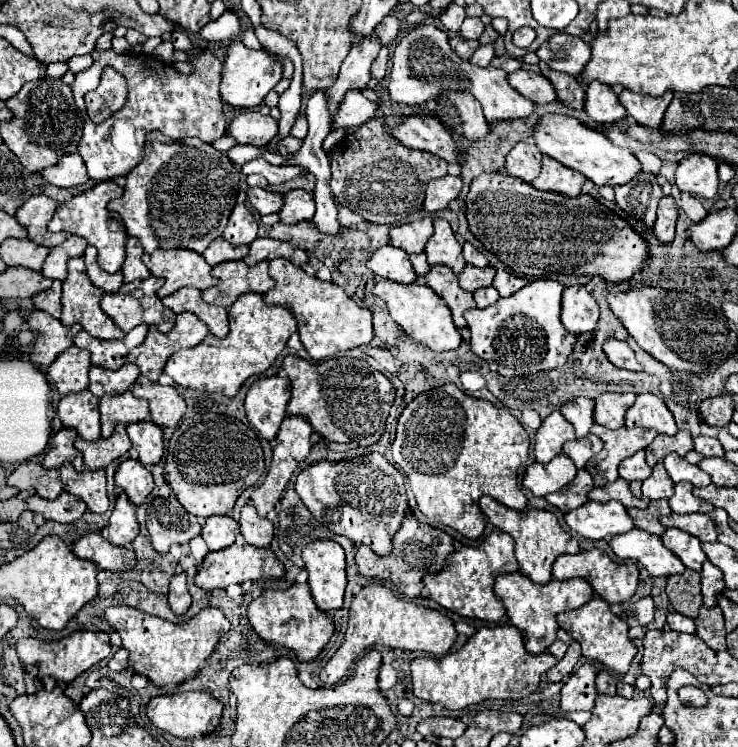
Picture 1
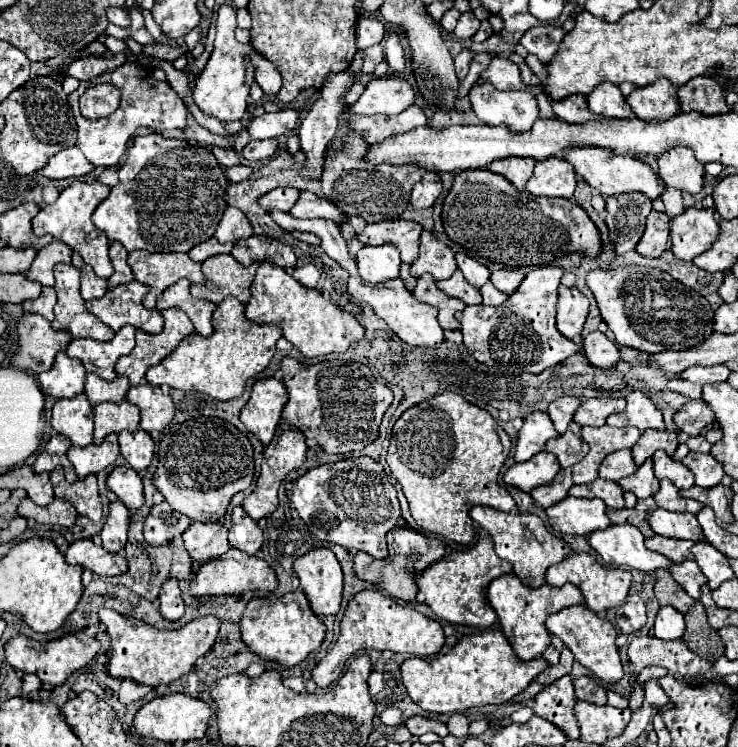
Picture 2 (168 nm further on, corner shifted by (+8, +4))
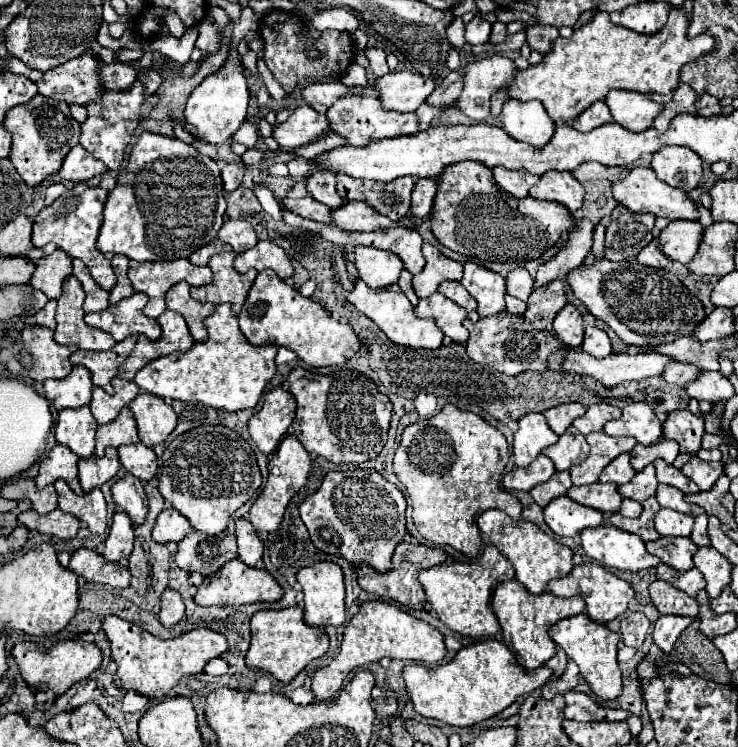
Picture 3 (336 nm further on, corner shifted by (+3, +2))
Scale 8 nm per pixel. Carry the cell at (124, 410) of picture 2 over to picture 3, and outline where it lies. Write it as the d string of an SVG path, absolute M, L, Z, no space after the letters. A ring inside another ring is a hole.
M124 407L120 411L118 419L114 419L114 423L98 427L98 431L96 431L96 453L94 455L102 457L106 447L118 449L120 445L130 445L130 443L138 443L138 431L136 431L134 415L128 411L128 407Z

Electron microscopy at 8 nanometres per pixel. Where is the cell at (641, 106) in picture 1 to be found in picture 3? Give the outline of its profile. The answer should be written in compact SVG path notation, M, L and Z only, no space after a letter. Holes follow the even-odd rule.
M680 83L680 87L674 93L674 99L670 103L666 103L664 111L658 115L658 119L654 119L654 127L658 131L666 131L668 125L670 125L670 121L676 115L680 115L680 113L692 113L694 115L696 113L696 107L694 107L696 99L698 99L698 95L694 93L694 89L690 85Z

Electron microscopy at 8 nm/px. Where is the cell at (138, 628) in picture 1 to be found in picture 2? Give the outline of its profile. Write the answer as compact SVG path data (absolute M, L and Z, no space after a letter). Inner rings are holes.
M99 609L99 619L101 623L105 623L107 633L111 637L109 665L107 665L107 671L111 673L111 677L133 679L149 687L171 683L179 679L181 675L189 673L195 661L213 647L217 633L219 633L219 619L213 615L197 617L191 623L175 631L163 631L163 629L149 627L145 621L125 617L111 609Z

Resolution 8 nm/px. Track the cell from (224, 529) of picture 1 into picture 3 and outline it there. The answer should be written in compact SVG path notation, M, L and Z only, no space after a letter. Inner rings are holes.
M192 531L186 535L186 539L178 543L174 563L186 573L200 573L208 577L236 557L236 539L232 535L220 533L210 537L206 533Z

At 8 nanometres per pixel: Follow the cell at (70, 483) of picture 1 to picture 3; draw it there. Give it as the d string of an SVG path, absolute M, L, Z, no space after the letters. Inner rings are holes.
M56 481L54 489L58 493L58 507L64 513L78 517L82 525L94 535L102 535L106 531L106 501L100 489L94 489L86 495L76 495L62 481Z

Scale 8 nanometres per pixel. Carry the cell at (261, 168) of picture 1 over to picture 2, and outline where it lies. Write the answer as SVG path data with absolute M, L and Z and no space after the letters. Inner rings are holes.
M215 147L215 157L217 157L217 161L221 161L221 165L225 165L225 167L233 167L233 165L239 165L241 163L241 157L239 157L239 153L237 151L233 151L233 149L223 149L223 147Z

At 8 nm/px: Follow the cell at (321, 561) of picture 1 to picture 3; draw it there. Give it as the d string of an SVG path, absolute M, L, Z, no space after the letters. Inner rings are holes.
M314 563L314 567L298 571L296 579L302 585L304 621L310 627L344 625L344 575L336 563Z

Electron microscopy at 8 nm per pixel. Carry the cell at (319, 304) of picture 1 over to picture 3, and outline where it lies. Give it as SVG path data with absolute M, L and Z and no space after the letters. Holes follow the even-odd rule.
M272 271L258 273L248 291L248 299L238 315L240 331L252 345L278 345L292 349L310 367L344 365L360 351L360 341L350 325L332 319L320 303L302 297L292 285L286 285Z

